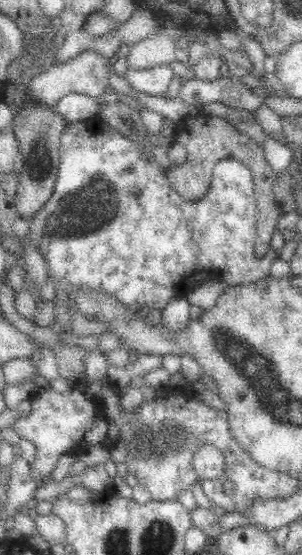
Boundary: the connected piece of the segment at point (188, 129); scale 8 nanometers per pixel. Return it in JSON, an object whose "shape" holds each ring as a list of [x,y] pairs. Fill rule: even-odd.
{"shape":[[[206,114],[200,115],[195,119],[184,118],[177,124],[177,143],[184,146],[187,157],[186,164],[182,164],[180,168],[165,171],[169,184],[186,201],[190,203],[198,202],[209,191],[214,168],[220,162],[229,158],[235,158],[235,160],[246,166],[254,180],[253,189],[255,190],[257,202],[255,255],[256,258],[261,259],[271,249],[271,238],[276,231],[275,228],[280,218],[278,202],[276,202],[274,193],[272,193],[277,176],[274,175],[270,164],[266,161],[265,150],[252,141],[250,137],[244,135],[244,133],[238,133],[226,121],[207,117]]]}

